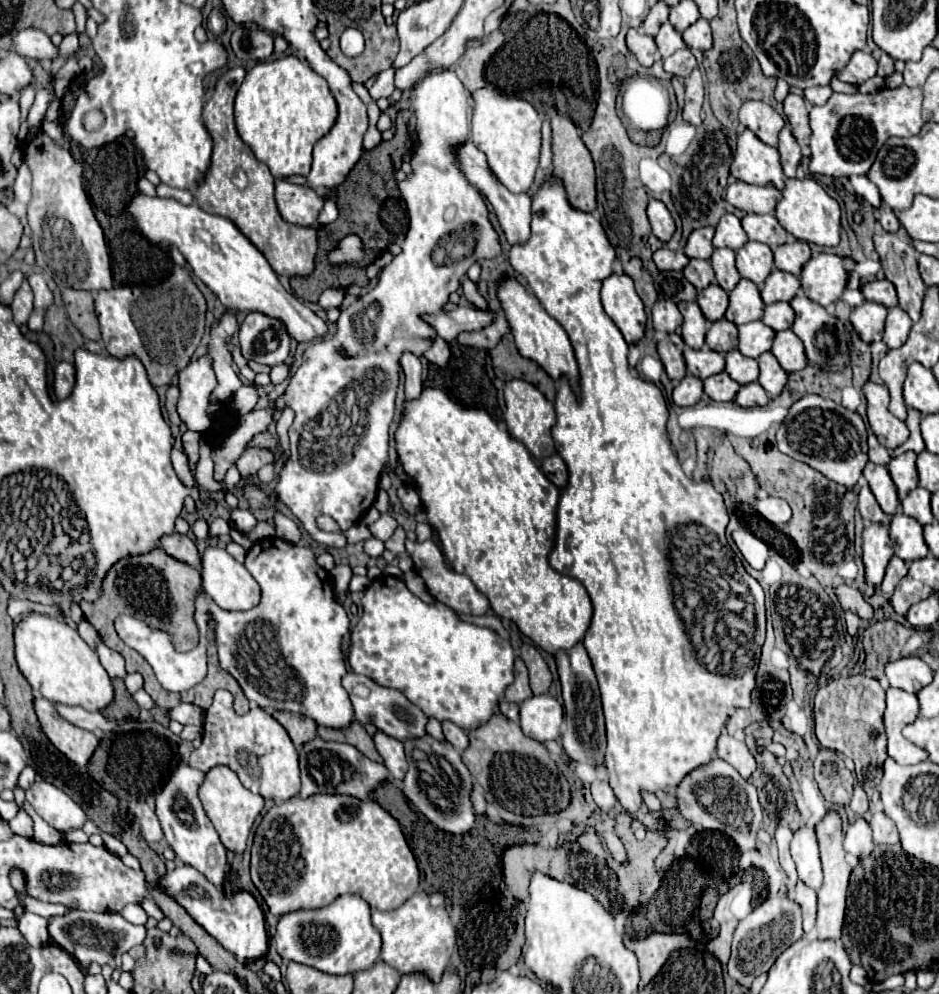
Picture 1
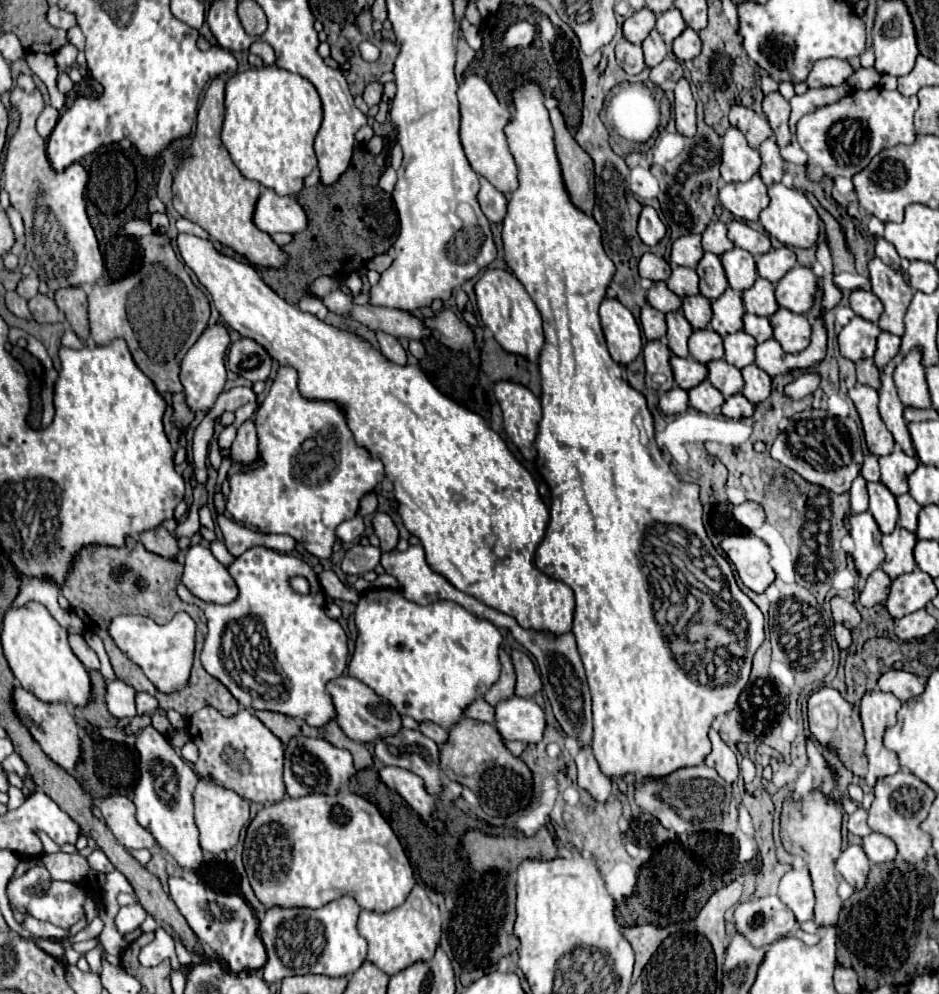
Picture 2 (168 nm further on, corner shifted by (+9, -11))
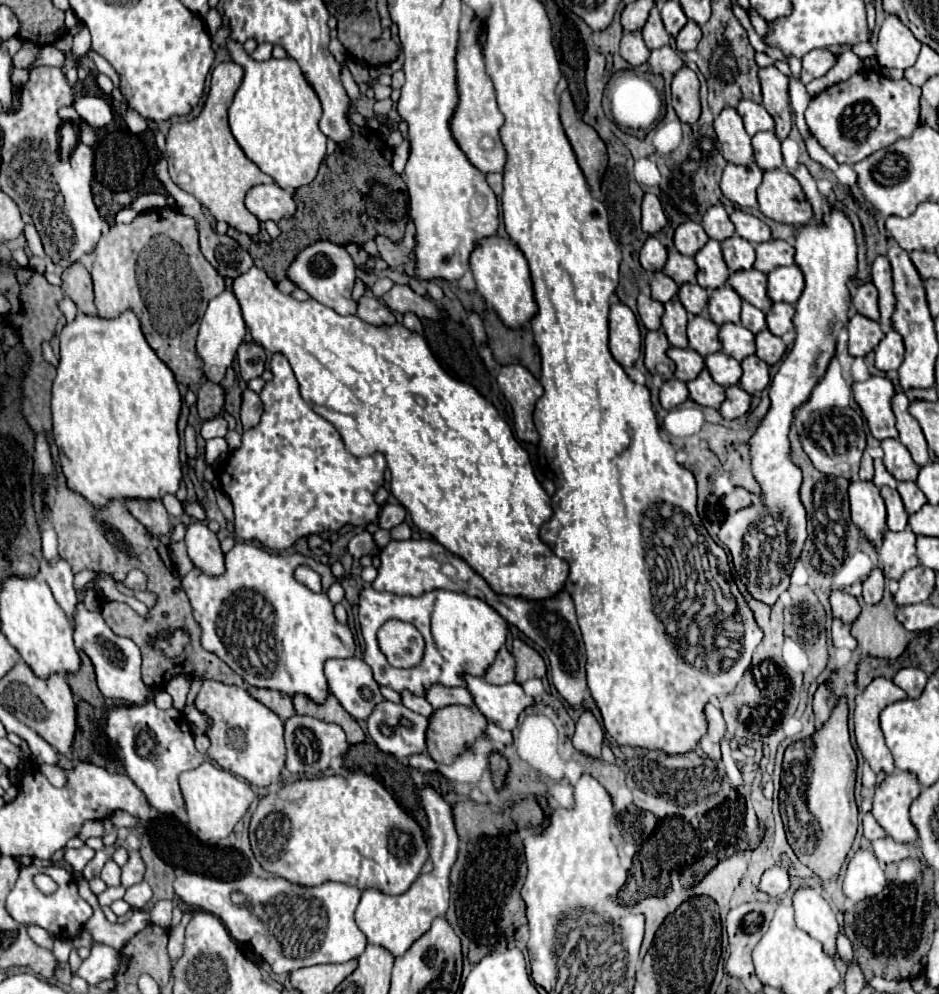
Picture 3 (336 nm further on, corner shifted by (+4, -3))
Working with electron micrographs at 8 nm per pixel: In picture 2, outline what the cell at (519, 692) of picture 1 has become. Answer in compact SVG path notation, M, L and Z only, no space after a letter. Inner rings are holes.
M500 650L500 662L502 662L502 674L500 674L500 680L486 692L484 700L492 706L500 704L500 700L508 700L514 696L514 690L516 690L516 674L514 674L514 668L512 668L512 662L510 662L510 656Z

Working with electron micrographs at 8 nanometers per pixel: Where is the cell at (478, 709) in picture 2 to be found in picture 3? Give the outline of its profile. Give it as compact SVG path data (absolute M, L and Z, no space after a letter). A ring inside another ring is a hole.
M443 684L429 686L425 692L425 700L429 700L429 704L433 704L433 708L443 708L443 706L451 706L451 704L463 704L463 706L473 704L473 698L467 688L461 688L461 686L447 688Z

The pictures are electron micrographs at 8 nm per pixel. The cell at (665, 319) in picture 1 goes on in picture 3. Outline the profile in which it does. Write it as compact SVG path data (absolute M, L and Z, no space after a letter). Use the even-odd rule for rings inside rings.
M645 294L637 296L637 312L647 330L657 330L661 326L663 304L655 302L651 296L645 296Z

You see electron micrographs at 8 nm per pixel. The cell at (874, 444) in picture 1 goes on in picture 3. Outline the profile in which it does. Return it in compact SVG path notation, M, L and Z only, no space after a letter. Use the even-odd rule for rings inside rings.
M875 460L875 474L873 474L873 484L875 486L889 486L889 488L895 488L897 486L897 480L887 472L887 468L883 466L881 460Z

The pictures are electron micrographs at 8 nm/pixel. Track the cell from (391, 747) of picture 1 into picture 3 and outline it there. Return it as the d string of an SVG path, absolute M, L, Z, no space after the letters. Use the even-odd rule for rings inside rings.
M421 788L421 798L425 806L425 814L429 820L429 844L433 848L433 870L429 874L421 874L407 892L399 896L383 894L377 888L367 888L361 894L361 902L355 912L355 922L359 930L367 936L367 942L387 948L393 956L403 956L407 948L423 936L431 922L437 916L445 916L449 906L449 872L457 858L457 846L459 840L453 840L453 836L441 836L441 796L433 788Z

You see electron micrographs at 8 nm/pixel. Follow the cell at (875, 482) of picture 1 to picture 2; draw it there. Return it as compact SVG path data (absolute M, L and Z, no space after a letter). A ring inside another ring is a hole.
M868 482L870 514L878 522L882 534L890 534L898 522L898 506L894 494L882 482Z

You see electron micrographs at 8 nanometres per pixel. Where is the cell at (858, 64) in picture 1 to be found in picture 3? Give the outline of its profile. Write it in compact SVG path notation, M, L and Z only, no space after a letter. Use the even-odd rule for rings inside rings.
M811 50L809 54L803 56L801 62L803 62L801 82L809 84L811 80L823 76L835 64L835 56L829 50Z

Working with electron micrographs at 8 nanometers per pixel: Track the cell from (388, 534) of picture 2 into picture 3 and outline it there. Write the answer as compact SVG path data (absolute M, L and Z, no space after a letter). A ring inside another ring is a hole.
M385 504L381 514L379 514L379 528L385 528L385 530L391 530L393 526L401 524L405 518L405 508L401 504Z

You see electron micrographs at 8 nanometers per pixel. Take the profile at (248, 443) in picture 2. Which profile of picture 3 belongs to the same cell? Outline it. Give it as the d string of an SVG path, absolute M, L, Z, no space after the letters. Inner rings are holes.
M249 388L243 390L241 398L243 398L243 402L241 402L241 424L247 430L247 428L253 428L259 424L259 418L263 414L263 404L261 404L259 394L255 394Z

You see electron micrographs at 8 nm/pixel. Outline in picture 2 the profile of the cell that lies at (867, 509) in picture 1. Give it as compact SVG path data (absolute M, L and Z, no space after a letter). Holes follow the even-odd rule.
M858 476L852 482L850 488L850 504L852 504L852 512L860 514L868 510L868 492L866 492L866 480L862 476Z

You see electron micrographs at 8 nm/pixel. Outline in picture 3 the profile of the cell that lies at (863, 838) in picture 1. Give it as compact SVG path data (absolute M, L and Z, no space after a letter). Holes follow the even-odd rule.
M859 850L851 858L845 880L843 880L843 894L849 900L865 900L879 892L883 892L887 886L883 868L879 866L877 858L869 850Z

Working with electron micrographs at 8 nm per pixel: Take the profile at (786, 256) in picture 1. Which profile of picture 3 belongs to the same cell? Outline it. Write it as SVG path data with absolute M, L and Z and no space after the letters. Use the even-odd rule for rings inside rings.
M767 240L763 244L757 244L757 260L755 260L755 268L769 274L771 270L779 268L779 266L791 266L793 264L793 256L795 256L795 248L783 240Z

